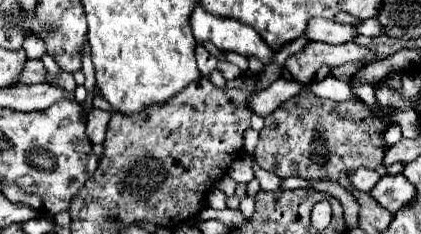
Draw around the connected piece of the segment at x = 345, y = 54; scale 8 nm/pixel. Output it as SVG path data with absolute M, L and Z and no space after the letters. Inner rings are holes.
M307 42L305 48L287 58L285 68L295 82L307 84L321 66L343 66L343 64L365 64L373 54L357 44L331 46L325 42Z

